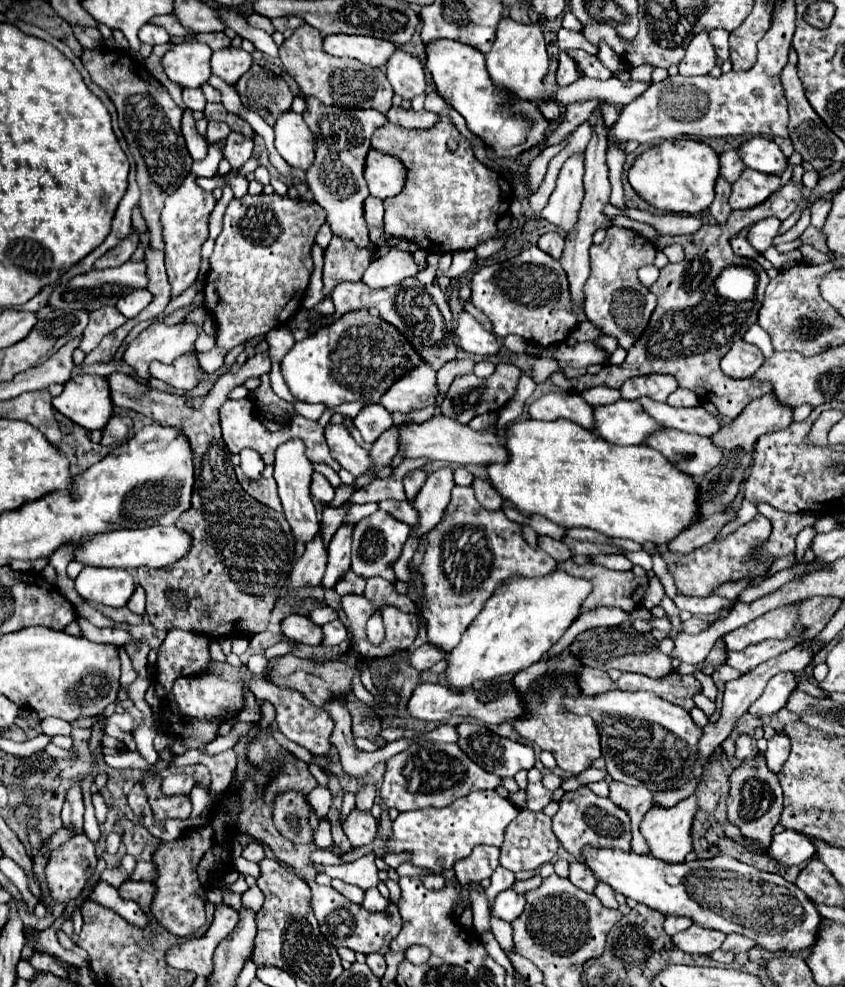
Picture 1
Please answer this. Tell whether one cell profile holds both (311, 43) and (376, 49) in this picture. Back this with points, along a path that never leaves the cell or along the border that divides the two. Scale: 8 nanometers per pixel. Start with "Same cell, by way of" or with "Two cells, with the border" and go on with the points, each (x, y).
Two cells, with the border (322, 36), (322, 50), (325, 51), (326, 54), (332, 55), (333, 57), (358, 59), (362, 64), (369, 65), (369, 67), (383, 69)

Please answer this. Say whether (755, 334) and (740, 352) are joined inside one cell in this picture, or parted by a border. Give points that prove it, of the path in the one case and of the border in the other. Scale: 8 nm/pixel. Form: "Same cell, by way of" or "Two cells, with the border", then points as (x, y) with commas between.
Two cells, with the border (743, 337), (747, 343), (756, 345), (762, 351), (762, 354), (766, 358)

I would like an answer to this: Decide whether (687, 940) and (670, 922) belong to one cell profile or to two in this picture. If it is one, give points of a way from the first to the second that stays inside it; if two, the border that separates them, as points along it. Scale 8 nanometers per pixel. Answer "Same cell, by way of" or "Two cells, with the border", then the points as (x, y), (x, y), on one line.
Two cells, with the border (672, 938), (677, 933), (685, 931), (685, 929), (688, 929), (693, 924)

